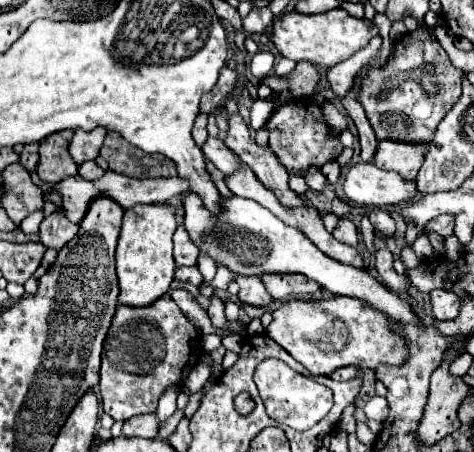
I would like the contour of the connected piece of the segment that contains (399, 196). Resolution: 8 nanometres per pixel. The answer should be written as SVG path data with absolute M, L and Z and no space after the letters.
M356 163L348 169L348 173L344 175L344 193L352 203L358 205L400 205L406 203L414 197L416 193L416 185L406 183L400 175L392 173L392 171L382 171L378 169L374 163Z

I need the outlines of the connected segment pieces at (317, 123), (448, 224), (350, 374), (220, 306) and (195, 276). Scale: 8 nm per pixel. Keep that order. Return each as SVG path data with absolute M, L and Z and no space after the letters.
M292 99L288 105L282 105L268 119L270 129L270 147L276 151L278 159L284 163L288 171L304 175L310 165L322 167L326 161L336 159L342 151L342 143L332 139L326 121L322 119L322 109L310 99Z
M440 215L440 217L432 219L432 223L428 223L428 227L426 227L424 233L428 233L428 231L436 231L438 235L448 237L448 235L454 233L454 219L456 219L454 215Z
M342 367L342 369L334 371L330 377L332 377L334 381L350 381L350 379L354 379L358 373L360 373L360 367Z
M214 297L210 307L208 307L208 317L212 321L212 325L216 329L222 329L224 323L226 323L226 317L224 317L224 301L220 297Z
M182 265L182 267L178 267L178 269L176 269L176 279L178 279L180 283L188 283L188 285L194 285L194 287L198 287L198 285L204 281L204 279L202 279L202 273L198 271L196 265L192 265L192 267Z

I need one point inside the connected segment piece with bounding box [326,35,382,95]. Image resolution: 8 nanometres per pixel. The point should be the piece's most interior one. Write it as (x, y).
(340, 77)

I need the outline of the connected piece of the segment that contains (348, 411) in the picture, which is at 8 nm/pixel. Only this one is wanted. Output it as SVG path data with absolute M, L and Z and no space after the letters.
M348 405L344 409L344 413L342 413L340 423L338 423L338 427L344 429L344 431L348 431L348 433L354 433L356 431L356 419L352 417L354 415L354 409L356 409L356 405Z

